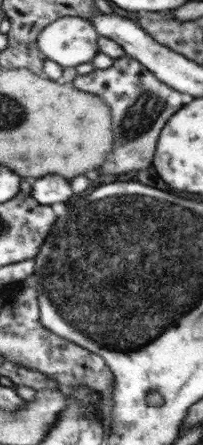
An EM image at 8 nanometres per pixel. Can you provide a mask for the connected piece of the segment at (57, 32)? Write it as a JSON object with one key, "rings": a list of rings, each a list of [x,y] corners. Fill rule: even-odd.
{"rings":[[[67,16],[56,19],[43,30],[38,43],[44,53],[46,60],[55,61],[64,69],[67,67],[76,68],[81,63],[93,62],[93,57],[97,57],[101,49],[99,39],[101,35],[91,20],[82,17]]]}

